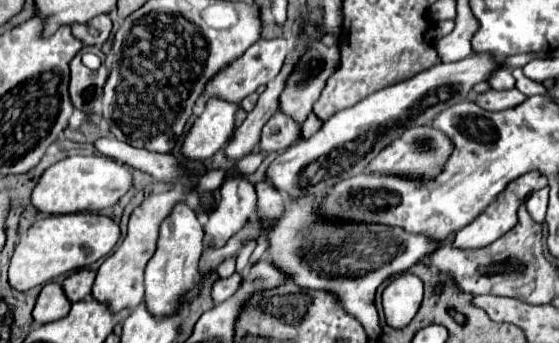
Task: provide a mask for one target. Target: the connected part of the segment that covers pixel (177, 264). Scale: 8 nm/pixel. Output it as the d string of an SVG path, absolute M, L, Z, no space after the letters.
M175 203L169 217L159 227L157 251L147 263L145 269L145 303L155 317L171 315L179 309L181 295L193 287L193 279L197 275L197 265L203 253L203 227L197 221L195 211L185 203Z

